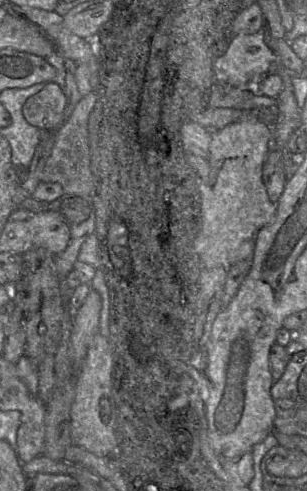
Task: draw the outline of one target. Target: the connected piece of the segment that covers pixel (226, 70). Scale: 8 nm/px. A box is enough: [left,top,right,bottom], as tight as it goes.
[213,32,283,88]

